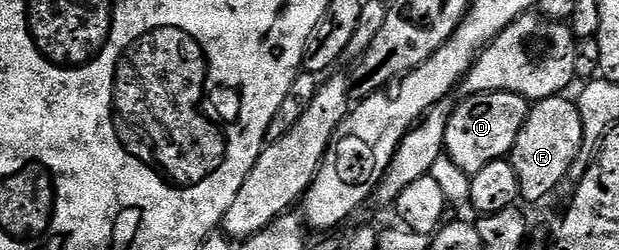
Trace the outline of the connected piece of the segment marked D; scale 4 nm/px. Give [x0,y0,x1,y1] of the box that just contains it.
[445,92,531,176]

